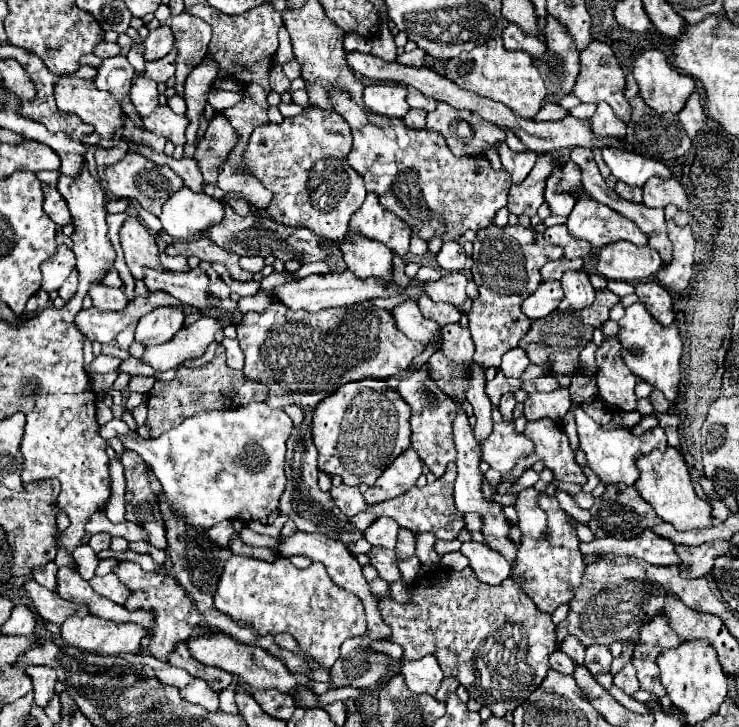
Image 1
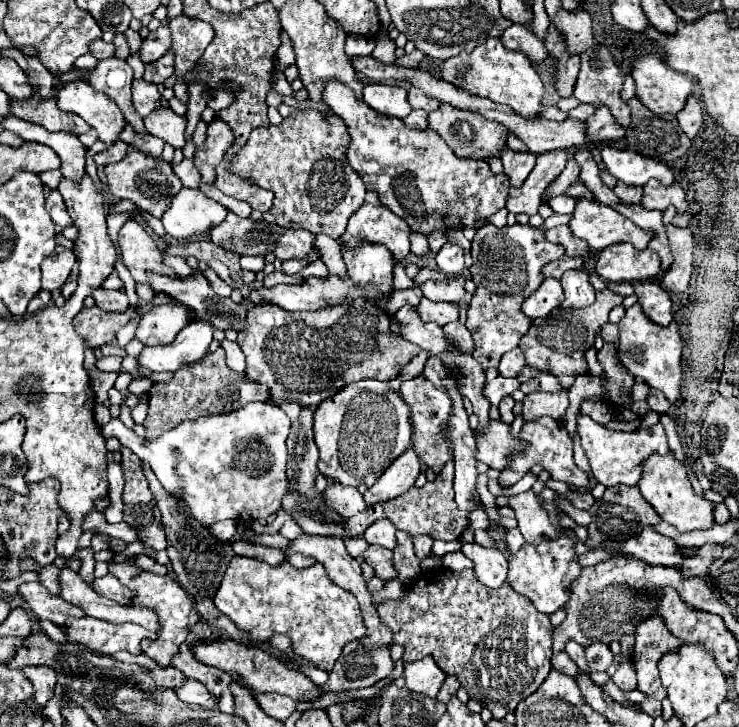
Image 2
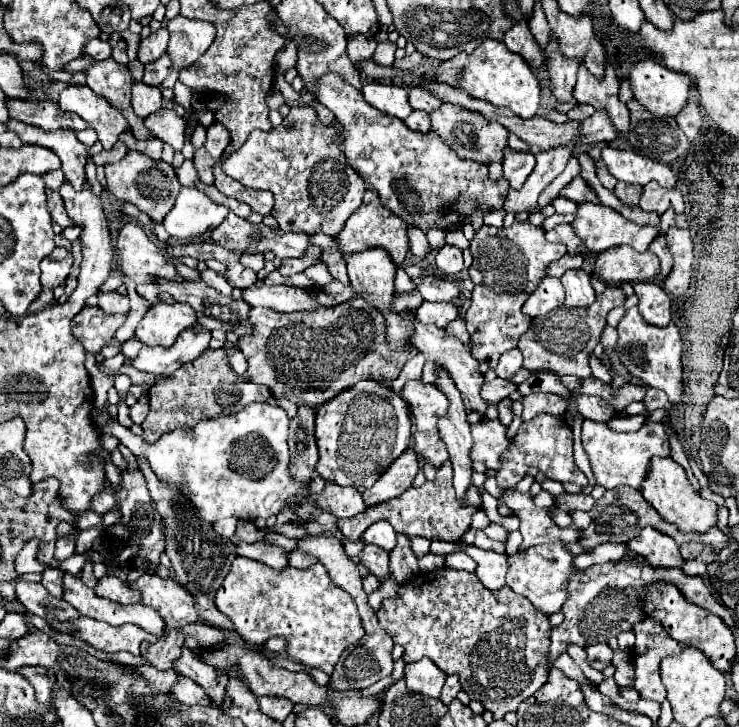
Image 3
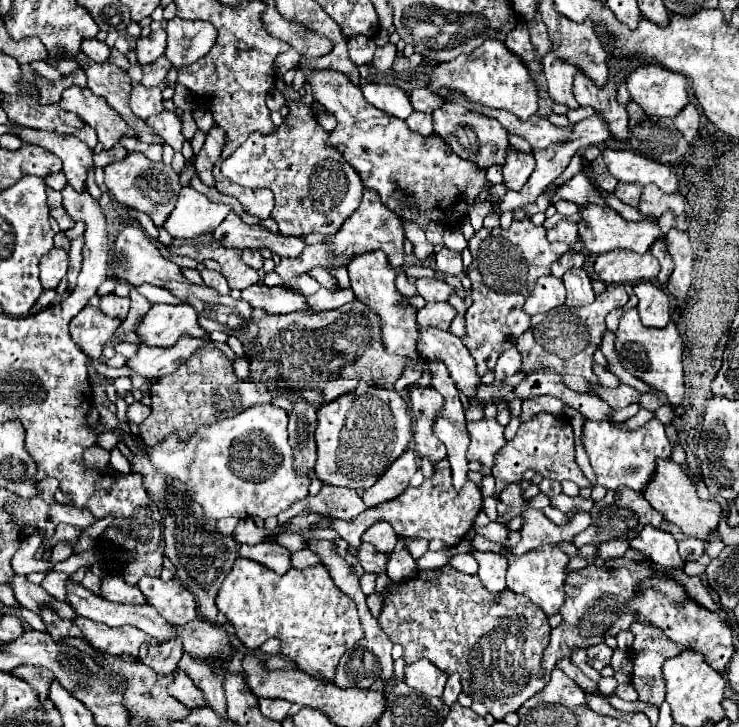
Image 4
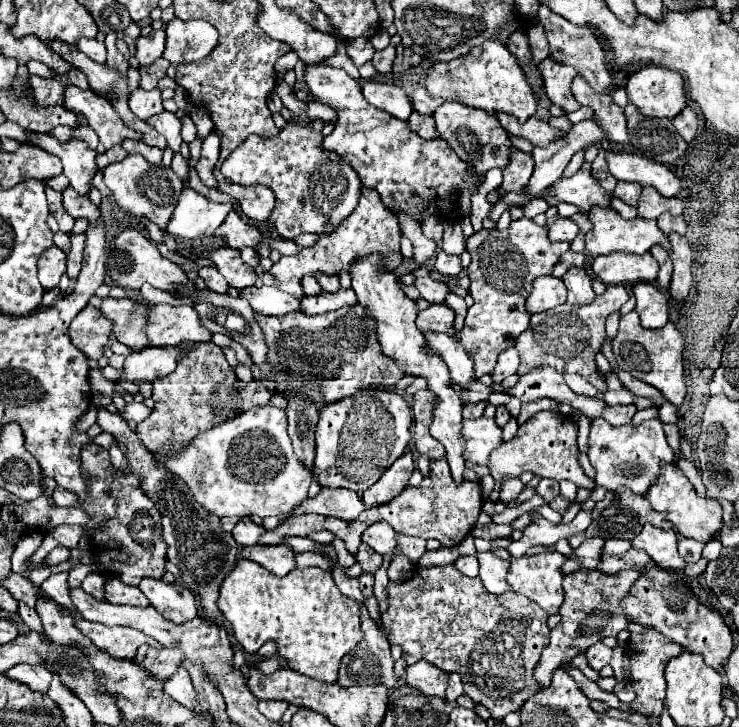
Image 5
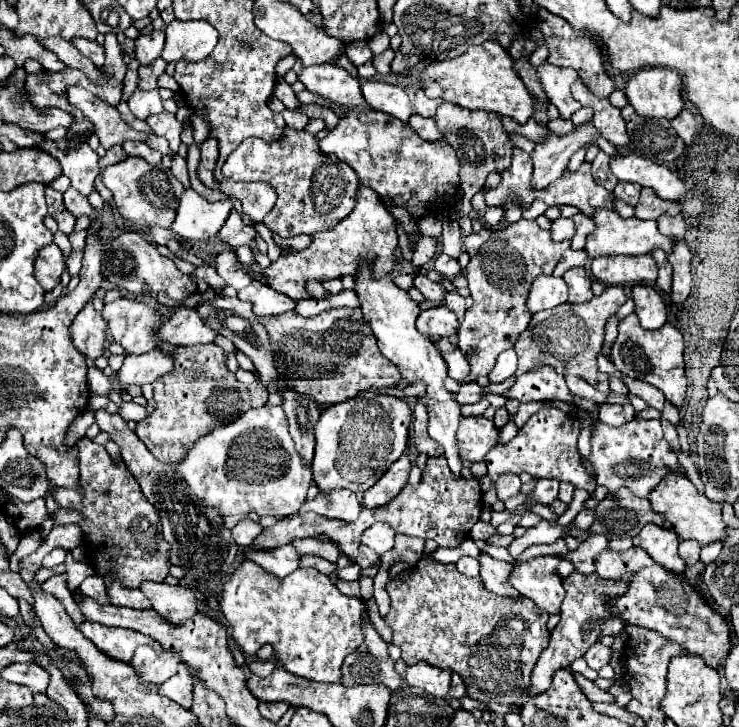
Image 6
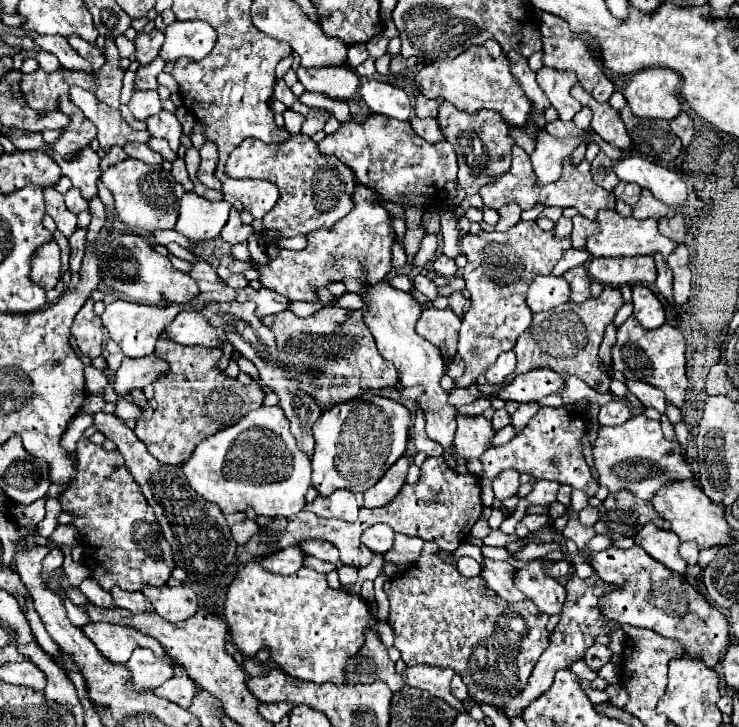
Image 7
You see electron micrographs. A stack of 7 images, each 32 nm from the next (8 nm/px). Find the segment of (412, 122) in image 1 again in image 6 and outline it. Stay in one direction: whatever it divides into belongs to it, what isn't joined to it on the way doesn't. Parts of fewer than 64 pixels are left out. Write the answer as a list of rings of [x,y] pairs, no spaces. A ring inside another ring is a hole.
[[[414,114],[408,122],[410,122],[410,128],[412,128],[418,136],[422,136],[424,140],[428,140],[428,142],[442,140],[442,134],[440,134],[434,118],[422,118],[422,116]]]

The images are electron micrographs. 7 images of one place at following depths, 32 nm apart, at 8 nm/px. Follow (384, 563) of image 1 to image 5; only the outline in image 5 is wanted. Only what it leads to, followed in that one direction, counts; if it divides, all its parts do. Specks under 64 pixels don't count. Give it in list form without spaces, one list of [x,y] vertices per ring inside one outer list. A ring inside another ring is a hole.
[[[360,544],[356,560],[364,572],[376,572],[382,566],[382,556],[378,552],[374,552],[368,544]]]

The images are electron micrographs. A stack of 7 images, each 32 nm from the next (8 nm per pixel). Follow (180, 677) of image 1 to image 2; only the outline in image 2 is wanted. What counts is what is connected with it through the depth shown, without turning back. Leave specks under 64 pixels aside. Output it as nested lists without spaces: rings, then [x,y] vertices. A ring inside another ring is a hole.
[[[172,666],[154,668],[154,670],[150,670],[150,674],[152,674],[152,680],[154,680],[156,688],[174,688],[174,686],[180,686],[182,680],[184,680],[184,676]]]

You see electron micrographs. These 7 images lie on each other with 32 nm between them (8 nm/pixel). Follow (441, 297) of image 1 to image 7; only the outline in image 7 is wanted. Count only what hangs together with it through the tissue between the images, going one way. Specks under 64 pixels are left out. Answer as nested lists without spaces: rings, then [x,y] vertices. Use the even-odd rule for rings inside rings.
[[[416,274],[414,278],[412,278],[412,286],[414,286],[414,290],[418,290],[418,292],[422,292],[424,296],[428,296],[430,300],[436,300],[438,298],[438,286],[430,280],[430,278],[426,278],[426,276],[422,276],[422,274]]]

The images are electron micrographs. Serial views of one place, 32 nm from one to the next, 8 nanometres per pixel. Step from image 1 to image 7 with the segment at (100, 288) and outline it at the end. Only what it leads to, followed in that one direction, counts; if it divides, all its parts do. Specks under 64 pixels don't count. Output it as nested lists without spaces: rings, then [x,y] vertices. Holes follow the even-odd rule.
[[[116,300],[106,306],[102,314],[102,324],[108,330],[110,338],[122,348],[122,354],[126,358],[142,358],[154,352],[154,344],[158,334],[180,314],[180,310],[202,310],[208,302],[198,302],[198,304],[170,304],[170,306],[144,306],[144,304],[132,304],[132,302],[122,302]]]

